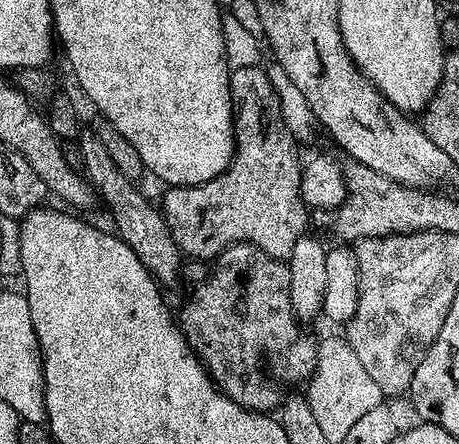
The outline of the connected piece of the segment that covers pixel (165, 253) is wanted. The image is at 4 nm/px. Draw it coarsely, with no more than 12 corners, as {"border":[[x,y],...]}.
{"border":[[96,131],[83,172],[117,236],[168,288],[183,255],[160,209],[123,176]]}

